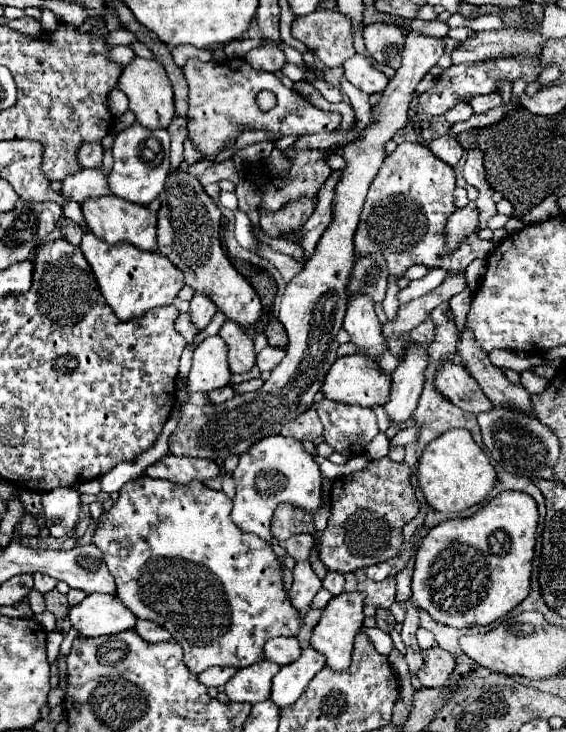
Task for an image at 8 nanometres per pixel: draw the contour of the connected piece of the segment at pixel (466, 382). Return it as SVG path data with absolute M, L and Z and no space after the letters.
M455 361L455 363L443 363L437 369L435 375L437 389L459 409L469 411L473 415L479 415L487 409L491 409L491 401L483 397L483 391L479 389L477 381Z

